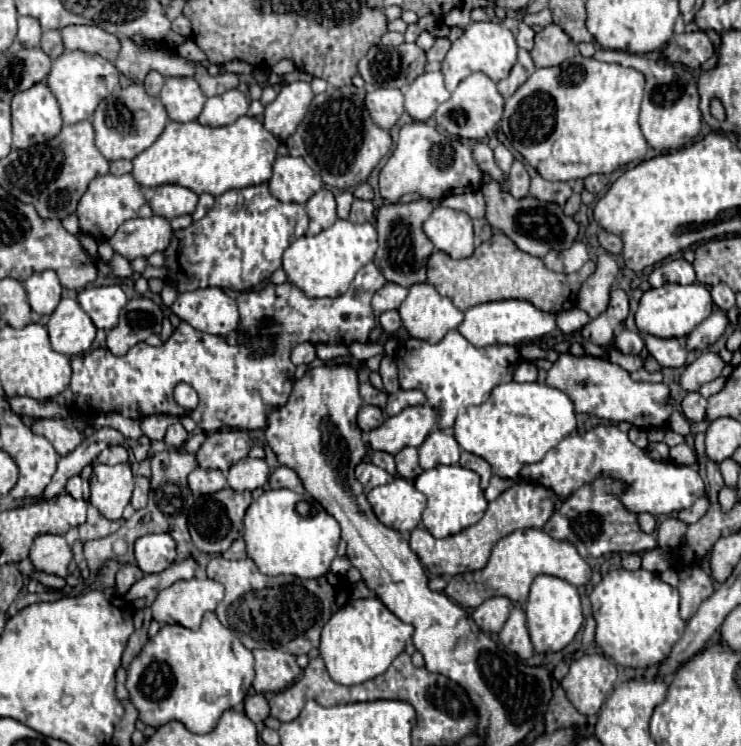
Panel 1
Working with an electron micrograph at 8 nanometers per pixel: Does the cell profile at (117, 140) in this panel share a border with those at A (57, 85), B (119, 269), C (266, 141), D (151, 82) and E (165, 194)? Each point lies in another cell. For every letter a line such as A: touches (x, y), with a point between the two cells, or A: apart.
A: touches (103, 100)
B: apart
C: touches (153, 142)
D: touches (148, 91)
E: apart

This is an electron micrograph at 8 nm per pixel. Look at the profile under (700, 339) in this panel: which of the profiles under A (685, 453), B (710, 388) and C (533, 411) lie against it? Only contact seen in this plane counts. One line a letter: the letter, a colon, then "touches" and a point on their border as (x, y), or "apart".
A: apart
B: apart
C: apart

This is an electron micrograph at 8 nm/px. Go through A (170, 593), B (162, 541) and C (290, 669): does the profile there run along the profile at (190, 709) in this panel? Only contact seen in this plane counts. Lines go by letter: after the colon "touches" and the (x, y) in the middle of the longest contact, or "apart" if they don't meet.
A: touches (186, 626)
B: apart
C: touches (253, 667)

